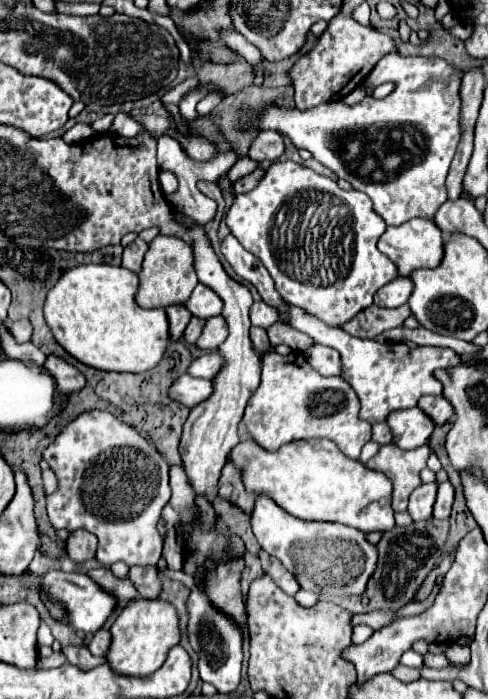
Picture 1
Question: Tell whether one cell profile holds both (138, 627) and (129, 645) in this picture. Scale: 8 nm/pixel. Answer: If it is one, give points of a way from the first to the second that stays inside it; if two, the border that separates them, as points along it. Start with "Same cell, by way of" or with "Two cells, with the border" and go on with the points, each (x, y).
Same cell, by way of (139, 637)

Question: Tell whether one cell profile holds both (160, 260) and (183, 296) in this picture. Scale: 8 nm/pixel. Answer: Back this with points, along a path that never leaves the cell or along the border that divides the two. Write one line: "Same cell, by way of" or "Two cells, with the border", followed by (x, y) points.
Same cell, by way of (163, 279), (172, 296)

